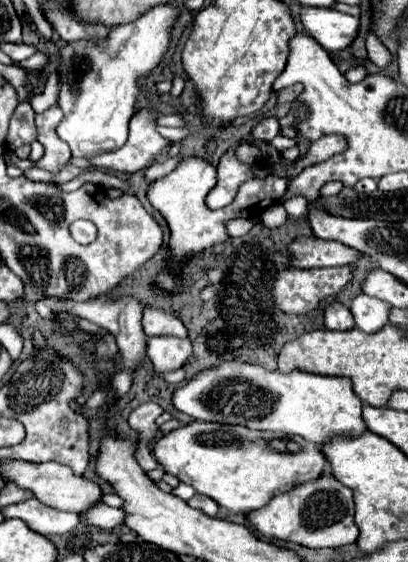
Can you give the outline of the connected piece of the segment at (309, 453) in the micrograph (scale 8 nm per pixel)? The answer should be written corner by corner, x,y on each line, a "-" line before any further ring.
193,421
163,435
153,445
153,455
169,475
175,475
181,483
191,485
197,493
211,497
235,515
259,509
273,495
329,471
319,445
303,437
205,421

